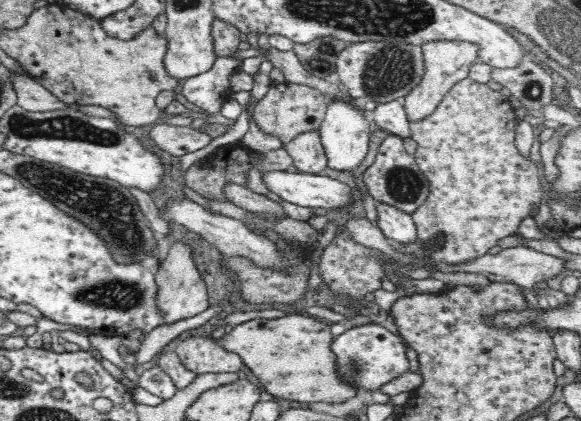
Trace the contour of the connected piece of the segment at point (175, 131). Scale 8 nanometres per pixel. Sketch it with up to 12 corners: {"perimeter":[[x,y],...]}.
{"perimeter":[[154,125],[157,147],[179,158],[211,141],[190,126]]}

